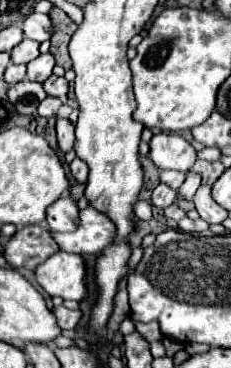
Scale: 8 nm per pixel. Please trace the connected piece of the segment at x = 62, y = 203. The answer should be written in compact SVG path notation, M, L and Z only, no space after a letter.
M60 196L56 202L52 202L46 210L46 222L50 230L56 232L70 232L76 228L78 218L78 206L72 196Z

